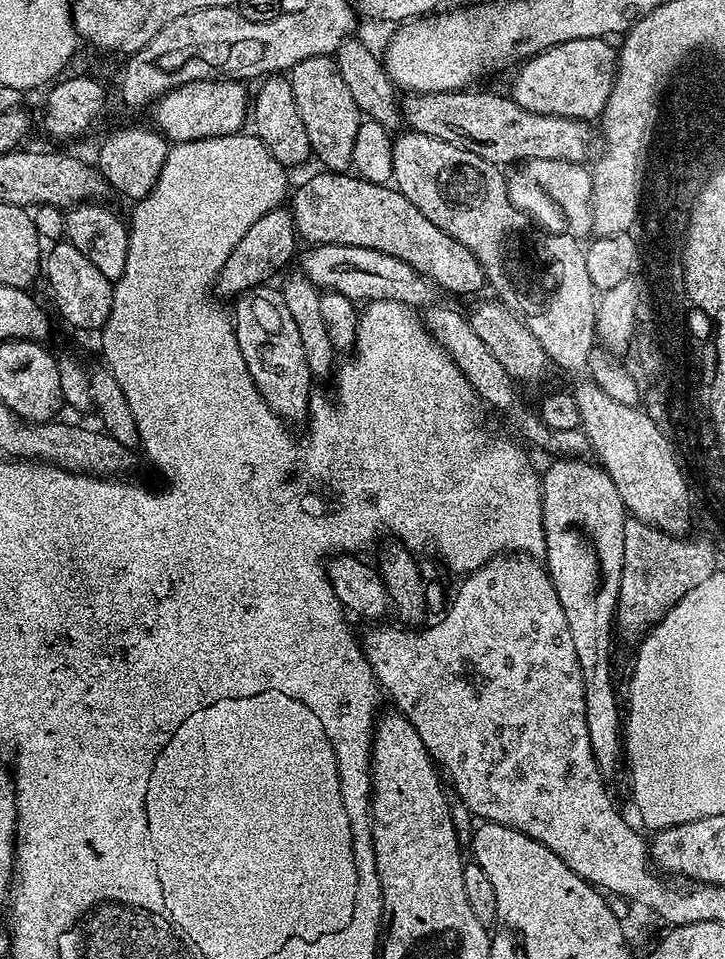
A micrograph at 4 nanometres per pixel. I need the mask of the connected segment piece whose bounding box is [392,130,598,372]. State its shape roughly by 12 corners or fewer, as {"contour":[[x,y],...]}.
{"contour":[[394,140],[394,186],[470,250],[553,365],[589,367],[581,241],[543,232],[497,165]]}

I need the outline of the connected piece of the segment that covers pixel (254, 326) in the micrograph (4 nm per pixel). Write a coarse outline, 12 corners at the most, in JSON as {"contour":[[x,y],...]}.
{"contour":[[240,294],[234,327],[281,420],[310,412],[314,377],[282,294]]}

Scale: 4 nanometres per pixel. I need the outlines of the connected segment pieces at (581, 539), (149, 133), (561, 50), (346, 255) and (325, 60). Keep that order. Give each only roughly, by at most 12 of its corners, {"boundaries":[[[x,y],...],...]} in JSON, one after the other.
{"boundaries":[[[588,458],[542,472],[546,567],[590,750],[622,764],[612,636],[626,509]],[[155,127],[120,128],[94,159],[113,193],[154,190],[170,142]],[[595,36],[519,65],[522,110],[592,122],[618,52]],[[317,244],[299,271],[355,302],[431,306],[442,290],[377,248]],[[332,56],[290,69],[319,167],[347,173],[362,113]]]}

